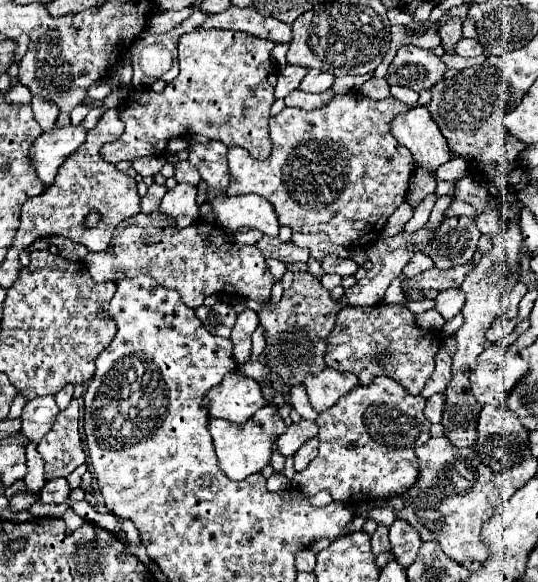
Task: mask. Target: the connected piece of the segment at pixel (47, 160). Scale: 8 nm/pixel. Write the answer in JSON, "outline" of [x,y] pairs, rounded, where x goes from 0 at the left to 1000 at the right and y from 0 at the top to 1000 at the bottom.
{"outline":[[[100,216],[93,227],[82,227],[59,251],[59,282],[71,296],[71,306],[86,320],[100,313],[100,302],[115,278],[160,241],[156,216]]]}

